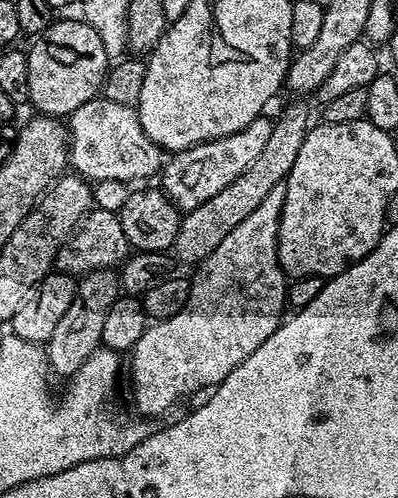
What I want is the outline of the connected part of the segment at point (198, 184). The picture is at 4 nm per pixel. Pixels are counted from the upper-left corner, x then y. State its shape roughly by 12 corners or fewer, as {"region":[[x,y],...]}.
{"region":[[244,131],[170,153],[160,188],[180,211],[244,175],[272,135]]}

